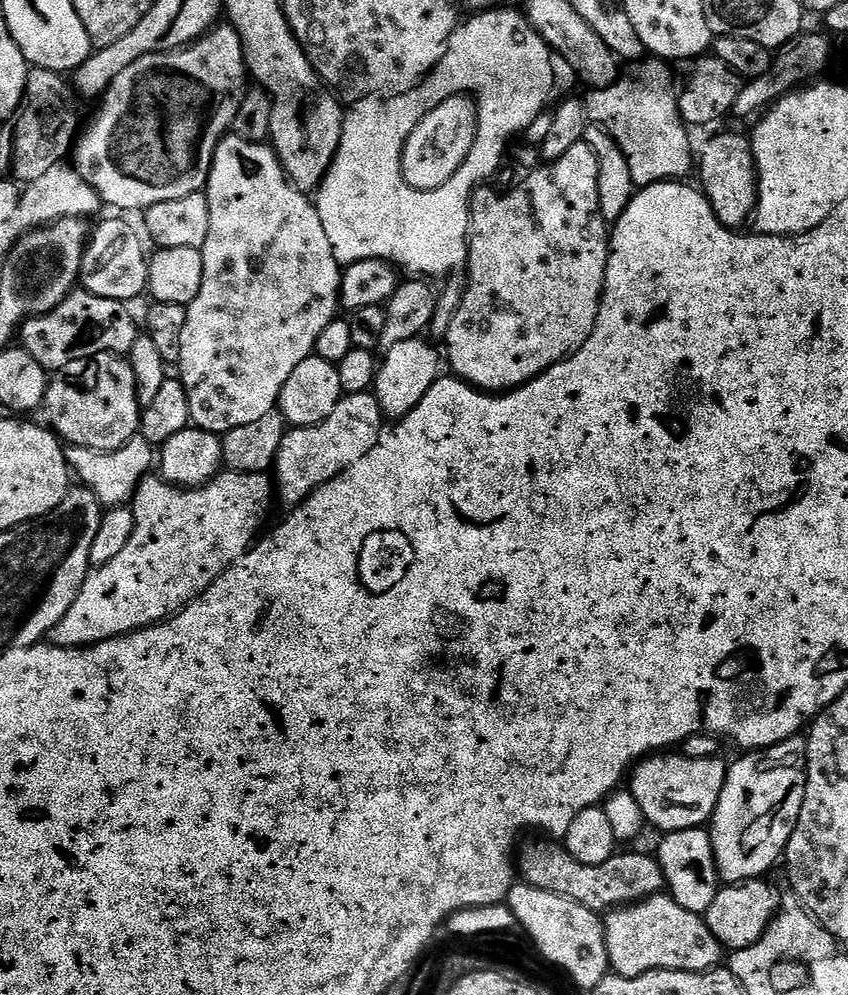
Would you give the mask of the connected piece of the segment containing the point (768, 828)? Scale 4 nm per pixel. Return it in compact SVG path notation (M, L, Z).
M803 735L791 736L769 748L749 751L741 760L731 761L721 788L721 801L713 810L710 821L712 849L716 855L716 870L725 885L742 884L767 877L767 872L783 857L784 848L790 842L790 834L798 822L802 810L804 789L801 787L806 775L808 741Z

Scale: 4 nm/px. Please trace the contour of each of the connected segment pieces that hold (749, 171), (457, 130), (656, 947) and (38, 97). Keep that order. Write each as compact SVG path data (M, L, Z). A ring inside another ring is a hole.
M716 136L698 156L698 172L702 191L712 203L712 209L725 228L739 229L739 224L749 223L758 201L758 173L749 139L742 136Z
M467 95L454 96L447 98L422 118L405 142L404 153L401 154L401 170L409 187L422 192L433 192L454 177L474 146L476 107Z
M657 894L648 899L648 906L642 906L642 910L638 902L638 910L629 904L607 913L604 941L608 947L608 963L615 975L631 978L666 968L666 914L674 914L674 905L671 896Z
M32 68L28 73L28 81L24 87L26 93L26 112L28 108L28 140L20 140L18 144L18 164L20 176L24 182L42 178L46 170L61 163L64 155L71 153L76 132L76 108L72 105L73 89L63 75L45 68ZM21 159L21 160L20 160Z

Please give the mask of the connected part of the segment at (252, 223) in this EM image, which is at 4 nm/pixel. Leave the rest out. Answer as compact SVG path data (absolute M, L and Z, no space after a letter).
M225 138L221 140L219 146L216 148L216 152L212 155L212 165L208 171L208 183L206 185L206 195L208 197L208 209L210 210L210 234L206 238L204 247L202 249L204 253L204 273L202 274L202 290L198 290L198 298L194 298L194 302L187 305L188 314L186 316L186 326L182 332L182 338L180 339L180 359L178 361L178 367L180 367L180 373L178 373L178 379L181 384L184 385L186 390L186 398L188 399L188 405L190 406L190 414L192 415L191 423L197 428L201 428L204 431L215 432L217 434L223 434L234 430L238 426L250 426L256 424L258 418L266 418L266 414L277 411L280 395L284 393L284 387L286 387L286 378L290 378L298 370L298 366L305 363L316 351L316 343L318 338L322 334L322 330L326 330L326 326L330 326L332 320L337 319L338 313L341 311L341 275L342 266L334 258L334 250L330 246L330 238L326 238L326 230L322 226L322 218L319 217L319 210L317 205L313 203L311 199L305 193L301 192L291 180L288 179L283 164L280 163L275 151L271 147L265 146L260 142L240 142L244 144L231 144L231 139Z

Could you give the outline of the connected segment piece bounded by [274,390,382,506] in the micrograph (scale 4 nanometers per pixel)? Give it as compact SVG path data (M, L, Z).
M371 391L345 395L334 406L334 414L320 424L309 428L292 428L285 431L282 446L276 455L274 484L278 489L278 500L287 506L298 506L314 489L346 471L354 462L366 458L380 440L382 413L375 395Z

